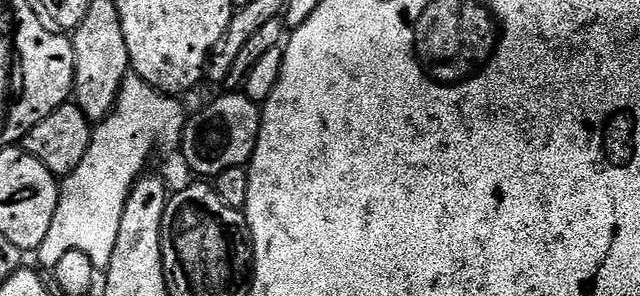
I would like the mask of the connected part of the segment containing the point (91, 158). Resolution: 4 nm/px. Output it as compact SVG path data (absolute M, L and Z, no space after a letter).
M135 73L120 82L116 106L95 124L82 165L60 183L60 200L50 233L46 233L46 241L34 252L35 258L40 258L41 268L56 267L59 259L71 251L86 253L97 269L107 268L110 257L114 257L122 209L136 180L145 174L147 167L144 166L159 147L179 148L186 122L180 102L179 98L156 91Z

